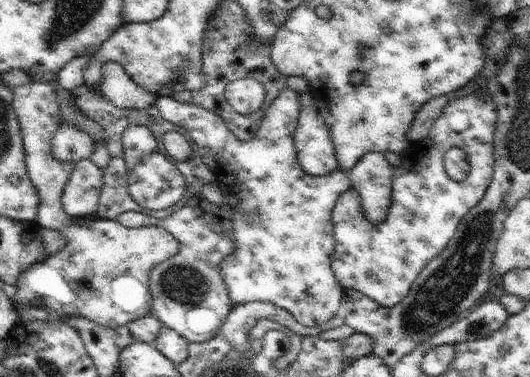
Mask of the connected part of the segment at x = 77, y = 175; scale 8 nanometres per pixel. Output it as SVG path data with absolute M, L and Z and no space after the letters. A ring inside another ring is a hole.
M92 160L75 163L61 195L64 211L71 218L96 215L104 172Z

